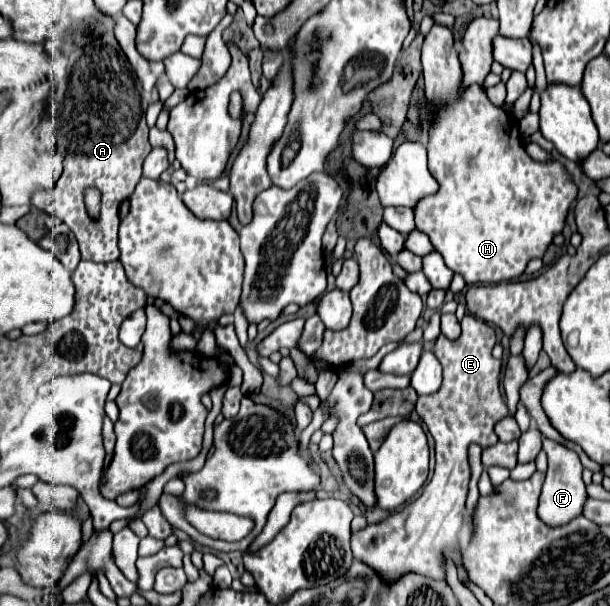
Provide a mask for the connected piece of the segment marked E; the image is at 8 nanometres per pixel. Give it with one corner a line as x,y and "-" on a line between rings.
470,313
464,315
460,325
462,333
458,339
440,335
434,343
434,355
444,367
440,389
432,395
418,397
416,402
416,413
428,425
428,431
436,441
436,469
432,481
410,505
392,513
382,523
366,525
352,533
354,559
374,567
384,581
394,581
408,571
444,579
440,557
448,547
458,551
458,531
462,527
462,511
470,481
468,445
478,443
490,447
498,443
494,425
508,415
508,407
500,393
502,363
490,353
496,343
494,329
480,319
474,319

